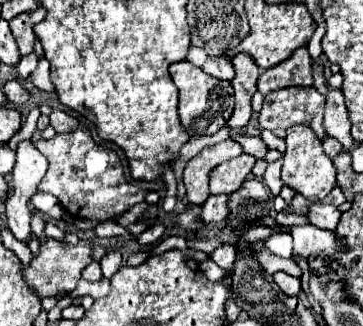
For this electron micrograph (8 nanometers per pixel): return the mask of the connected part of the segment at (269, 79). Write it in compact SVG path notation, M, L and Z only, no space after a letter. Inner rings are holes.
M300 47L286 59L284 63L278 63L278 67L266 69L258 79L258 91L262 95L268 95L270 91L284 89L284 87L306 87L312 85L312 57L306 47Z

